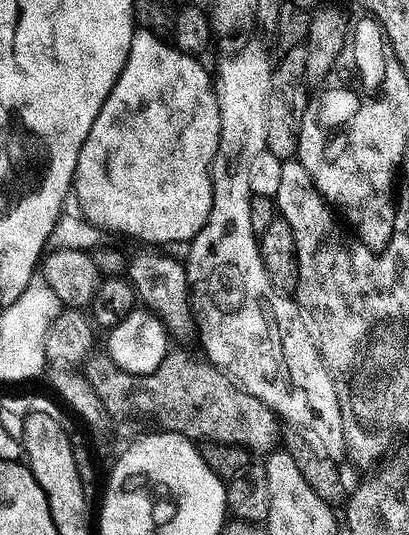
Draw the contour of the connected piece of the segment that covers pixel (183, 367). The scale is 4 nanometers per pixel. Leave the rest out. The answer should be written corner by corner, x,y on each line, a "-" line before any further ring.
171,350
151,374
136,376
123,371
119,366
115,366
115,362
108,354
100,355
97,357
94,355
84,365
86,368
83,370
83,376
89,380
102,406
105,407
106,413
112,419
114,416
117,420
146,420
149,426
154,429
163,432
178,432
181,436
194,442
214,440
220,444
235,444
253,454
256,452
268,454
278,447
278,416
266,404
259,402
259,398
255,398
243,391
242,388
238,388
229,376
225,375
216,365
210,364
208,359
196,360
189,352

